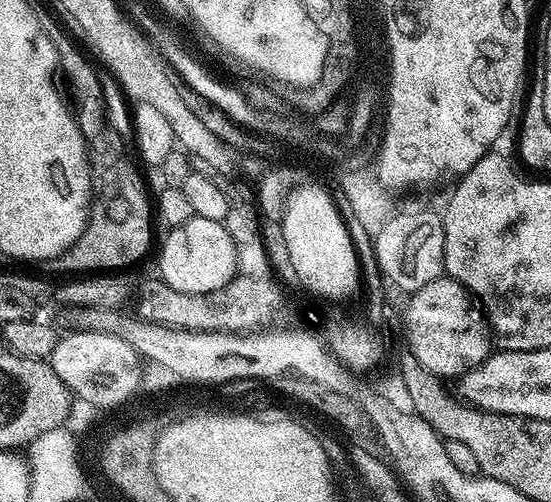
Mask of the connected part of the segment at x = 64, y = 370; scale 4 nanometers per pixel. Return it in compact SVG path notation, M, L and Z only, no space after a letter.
M87 329L84 333L67 333L64 337L62 334L56 340L49 364L76 398L88 400L100 411L126 406L127 401L135 396L137 383L145 381L144 362L138 350L108 331L94 333Z

